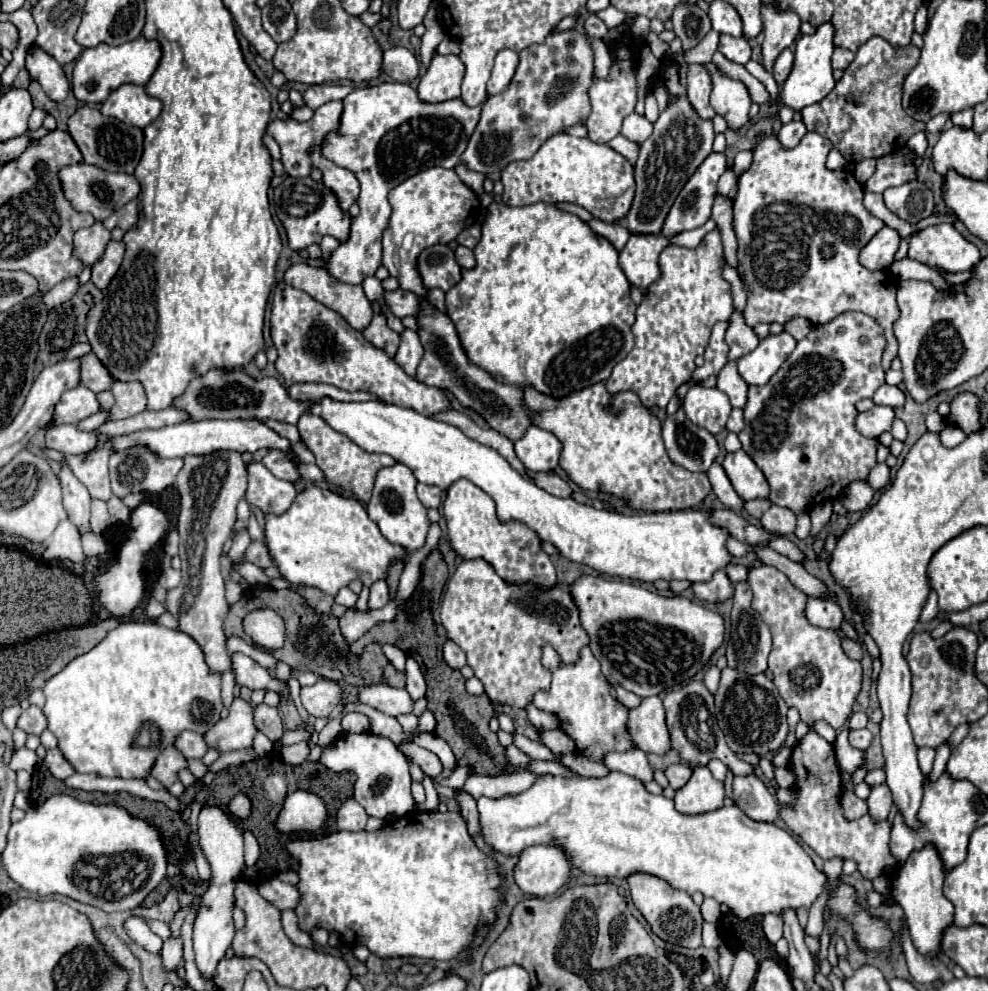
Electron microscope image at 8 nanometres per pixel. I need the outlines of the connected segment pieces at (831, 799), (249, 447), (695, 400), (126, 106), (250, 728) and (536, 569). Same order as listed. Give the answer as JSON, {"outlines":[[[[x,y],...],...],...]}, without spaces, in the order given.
{"outlines":[[[[809,734],[807,738],[799,740],[799,744],[793,750],[791,756],[791,768],[797,776],[795,782],[795,794],[797,794],[797,806],[785,808],[781,806],[781,818],[793,830],[801,840],[813,848],[823,860],[841,856],[851,858],[859,864],[859,872],[863,878],[877,878],[877,876],[891,876],[891,868],[897,866],[895,856],[889,850],[889,824],[887,822],[871,822],[869,814],[847,822],[843,818],[843,810],[839,804],[841,794],[841,772],[835,764],[835,752],[833,746],[819,738],[817,734]]],[[[201,420],[201,422],[181,422],[175,426],[165,426],[159,430],[141,430],[131,436],[113,438],[113,450],[125,450],[133,444],[145,444],[161,458],[179,458],[187,454],[209,454],[215,450],[237,450],[237,452],[257,452],[261,448],[289,448],[289,440],[271,430],[259,420]]],[[[693,386],[685,396],[683,410],[689,420],[693,420],[693,424],[709,430],[711,434],[719,434],[725,430],[727,418],[731,414],[731,404],[719,388]]],[[[121,84],[101,106],[101,114],[113,116],[137,128],[145,128],[147,124],[151,124],[159,116],[159,112],[161,102],[147,96],[145,88],[137,84]]],[[[235,698],[229,708],[229,716],[205,732],[205,742],[219,754],[227,754],[233,750],[249,748],[255,734],[257,728],[253,724],[253,710],[249,702]]],[[[461,478],[447,490],[447,498],[443,502],[443,514],[445,510],[447,510],[447,528],[451,546],[461,558],[465,560],[485,558],[507,582],[521,584],[531,580],[543,588],[551,588],[557,582],[553,564],[549,556],[543,552],[541,538],[537,536],[537,532],[529,530],[523,522],[517,520],[501,522],[495,514],[493,498],[485,494],[479,486],[475,486],[471,480]]]]}

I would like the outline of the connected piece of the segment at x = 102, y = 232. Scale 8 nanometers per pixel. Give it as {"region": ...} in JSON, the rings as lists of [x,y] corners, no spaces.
{"region":[[[95,222],[89,228],[81,228],[73,240],[73,254],[83,262],[83,266],[93,266],[101,260],[107,244],[111,242],[111,232]]]}

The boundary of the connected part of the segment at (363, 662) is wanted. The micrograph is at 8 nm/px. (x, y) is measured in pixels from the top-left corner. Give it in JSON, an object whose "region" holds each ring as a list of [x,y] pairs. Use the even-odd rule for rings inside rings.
{"region":[[[249,588],[243,598],[231,606],[225,624],[223,624],[223,632],[225,636],[241,636],[245,642],[251,644],[249,636],[243,632],[241,620],[247,612],[251,612],[253,608],[263,608],[269,606],[273,610],[277,610],[283,620],[285,620],[285,648],[273,652],[277,660],[283,660],[285,664],[289,664],[293,670],[309,670],[321,678],[329,678],[329,680],[343,680],[351,686],[357,688],[365,688],[371,684],[383,684],[383,672],[387,666],[387,658],[381,650],[379,644],[369,644],[365,646],[361,656],[355,656],[349,650],[347,640],[343,638],[341,630],[339,630],[339,618],[335,618],[333,614],[317,614],[313,610],[313,606],[305,600],[305,596],[301,596],[299,592],[293,590],[269,590],[269,588]]]}

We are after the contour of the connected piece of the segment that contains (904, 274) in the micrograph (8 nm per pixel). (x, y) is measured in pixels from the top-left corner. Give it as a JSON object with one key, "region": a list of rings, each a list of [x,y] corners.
{"region":[[[905,256],[903,260],[897,260],[889,270],[899,280],[931,280],[941,290],[951,288],[951,284],[947,284],[935,270],[931,270],[929,266],[925,266],[925,264],[917,262],[917,260],[911,260],[909,256]]]}

